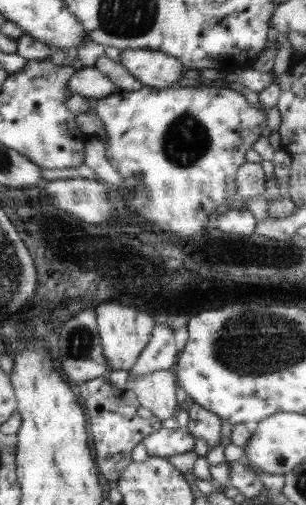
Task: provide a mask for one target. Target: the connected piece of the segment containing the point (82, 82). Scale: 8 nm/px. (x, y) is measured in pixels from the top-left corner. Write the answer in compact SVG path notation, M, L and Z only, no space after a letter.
M83 68L75 71L75 75L67 83L72 93L77 93L87 99L103 99L112 95L118 88L98 68Z

